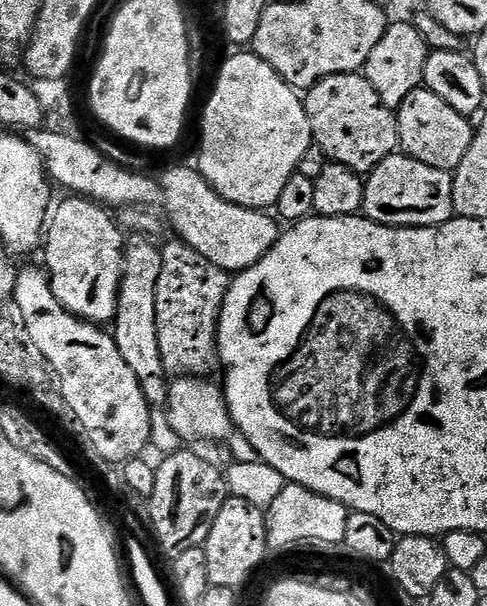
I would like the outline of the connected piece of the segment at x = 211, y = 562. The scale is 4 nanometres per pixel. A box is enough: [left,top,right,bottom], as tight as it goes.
[204,496,269,590]

